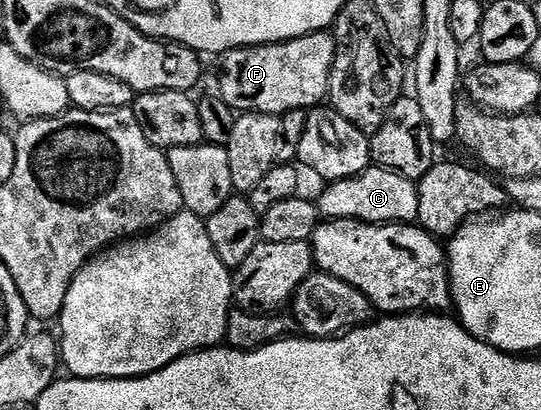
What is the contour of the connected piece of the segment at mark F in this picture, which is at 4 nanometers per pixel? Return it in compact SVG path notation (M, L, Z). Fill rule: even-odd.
M328 30L313 31L282 43L234 47L220 60L219 94L238 113L258 111L280 117L288 111L312 109L326 102L336 52L337 43Z

